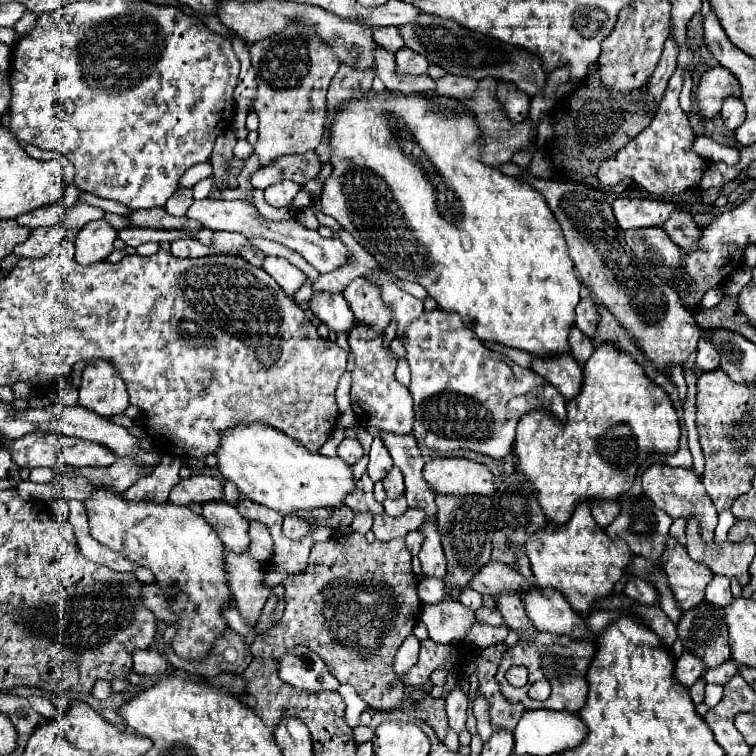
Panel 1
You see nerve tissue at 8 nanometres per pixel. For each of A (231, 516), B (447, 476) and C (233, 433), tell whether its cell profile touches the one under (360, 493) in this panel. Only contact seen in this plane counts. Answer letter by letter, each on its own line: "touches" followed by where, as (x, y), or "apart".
A: apart
B: apart
C: touches (353, 484)

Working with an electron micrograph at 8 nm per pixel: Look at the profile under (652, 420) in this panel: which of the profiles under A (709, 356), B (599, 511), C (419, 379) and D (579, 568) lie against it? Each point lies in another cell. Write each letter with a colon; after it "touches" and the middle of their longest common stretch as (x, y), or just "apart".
A: apart
B: touches (602, 499)
C: touches (543, 407)
D: touches (571, 515)

